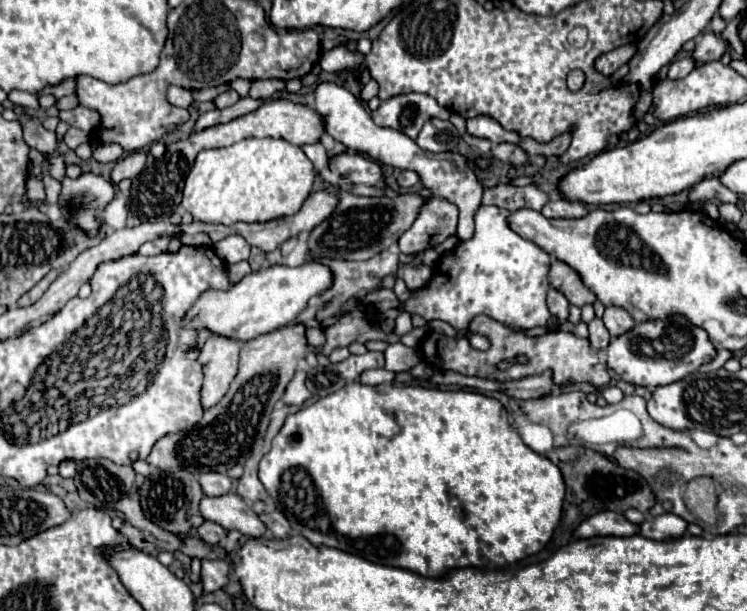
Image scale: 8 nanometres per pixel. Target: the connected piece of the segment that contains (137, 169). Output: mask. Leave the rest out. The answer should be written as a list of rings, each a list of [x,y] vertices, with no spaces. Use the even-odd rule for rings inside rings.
[[[130,152],[114,164],[110,178],[112,178],[112,182],[120,182],[124,178],[138,176],[142,172],[144,164],[146,164],[146,152]]]

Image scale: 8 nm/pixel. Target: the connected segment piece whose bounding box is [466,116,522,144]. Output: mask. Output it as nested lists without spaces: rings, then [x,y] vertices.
[[[476,116],[466,120],[466,132],[470,136],[478,136],[478,138],[488,138],[494,144],[498,142],[520,142],[522,138],[516,132],[508,132],[504,130],[496,120],[488,118],[488,116]]]

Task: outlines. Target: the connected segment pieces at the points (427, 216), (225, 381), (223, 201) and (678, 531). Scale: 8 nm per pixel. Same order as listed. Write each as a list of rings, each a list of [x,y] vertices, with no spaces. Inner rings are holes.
[[[420,188],[416,194],[422,198],[422,206],[414,220],[414,256],[442,244],[456,232],[458,224],[458,210],[452,202],[426,188]]]
[[[210,336],[200,352],[200,366],[204,372],[204,384],[200,390],[200,404],[204,410],[214,406],[224,398],[228,386],[238,370],[238,352],[240,344],[228,338]]]
[[[246,138],[228,148],[202,150],[186,178],[182,206],[206,224],[272,222],[300,210],[314,184],[314,166],[306,154],[278,138]]]
[[[662,514],[662,516],[656,516],[654,524],[652,522],[640,524],[640,534],[644,538],[658,540],[658,542],[680,538],[686,534],[686,530],[688,530],[688,522],[676,514]]]

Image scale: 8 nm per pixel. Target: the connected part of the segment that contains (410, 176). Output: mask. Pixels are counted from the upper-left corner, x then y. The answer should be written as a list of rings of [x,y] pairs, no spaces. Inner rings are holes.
[[[402,170],[402,172],[400,172],[400,176],[398,176],[398,180],[396,180],[396,184],[398,184],[398,186],[402,186],[402,188],[412,188],[412,186],[420,184],[420,178],[418,178],[418,174],[416,174],[416,172]]]

